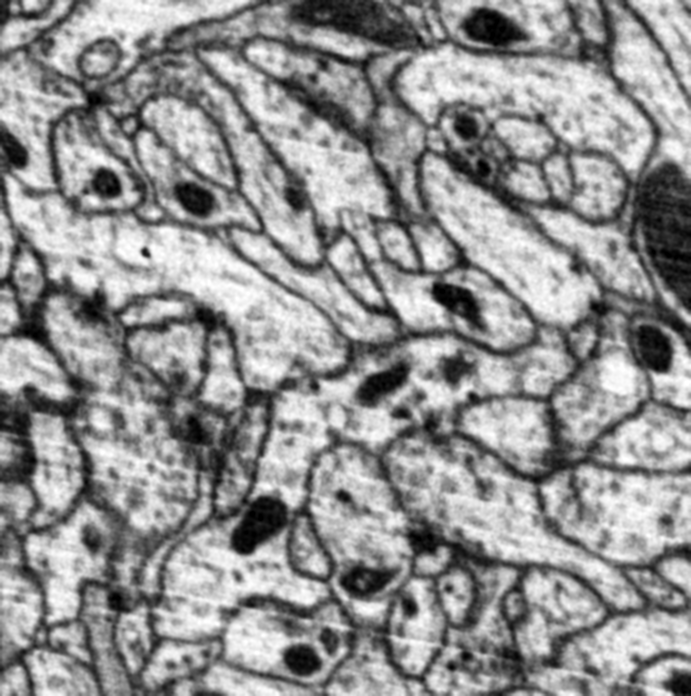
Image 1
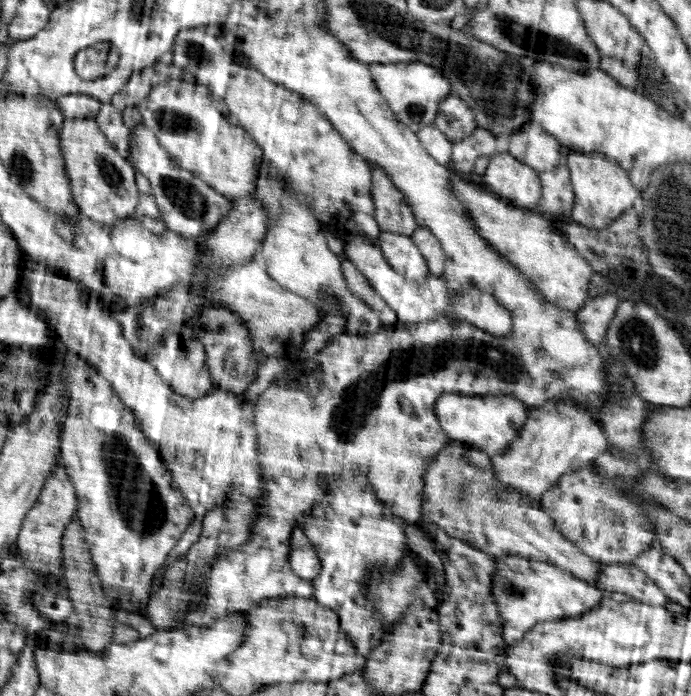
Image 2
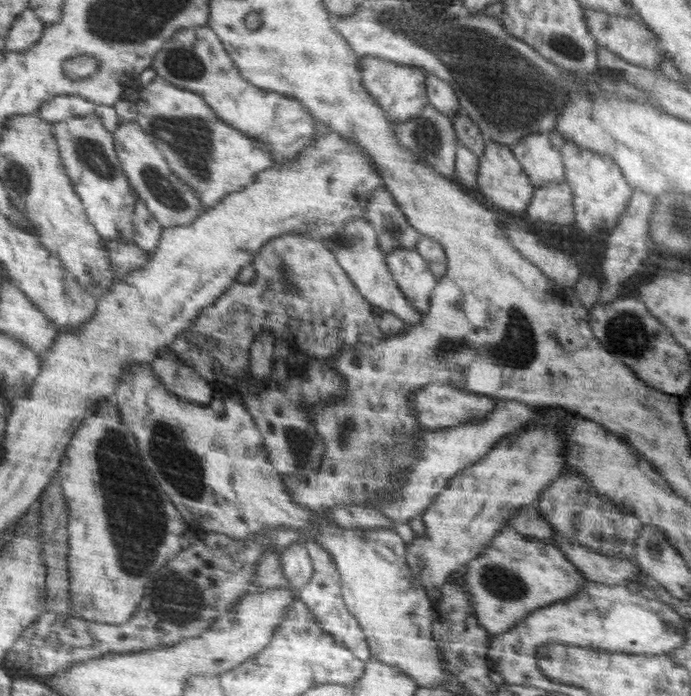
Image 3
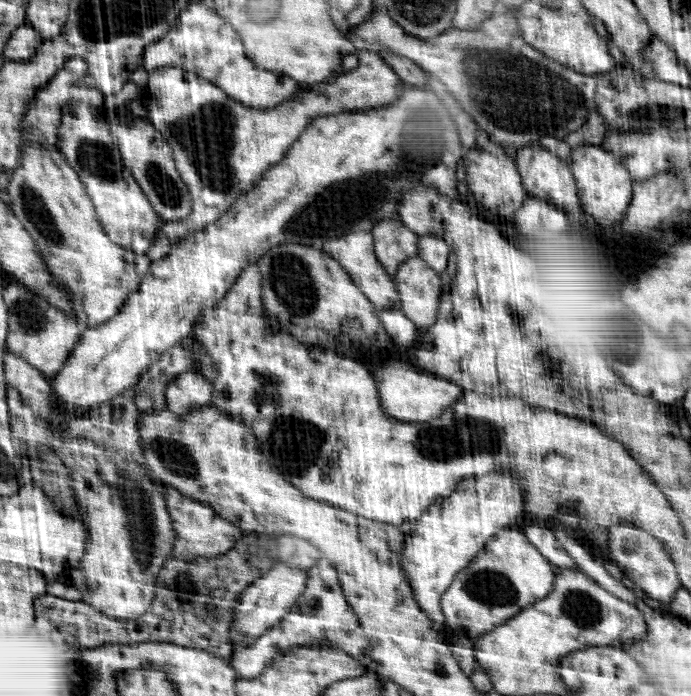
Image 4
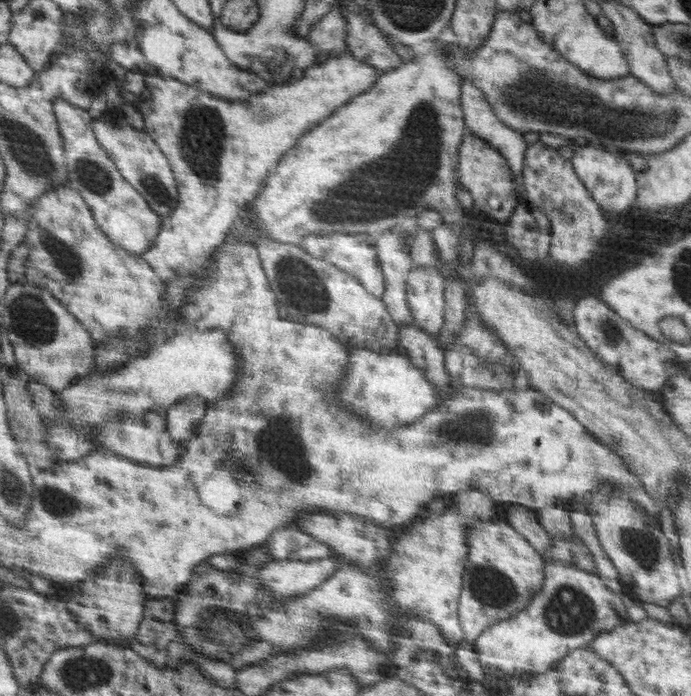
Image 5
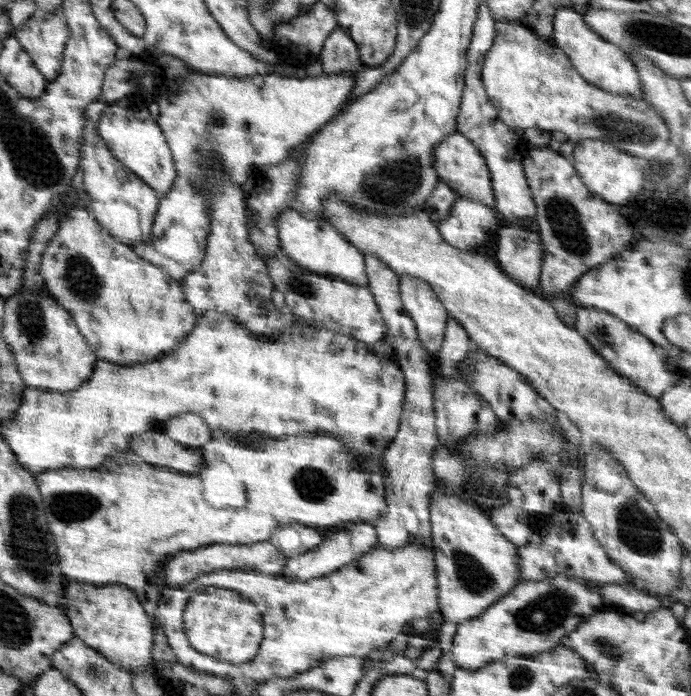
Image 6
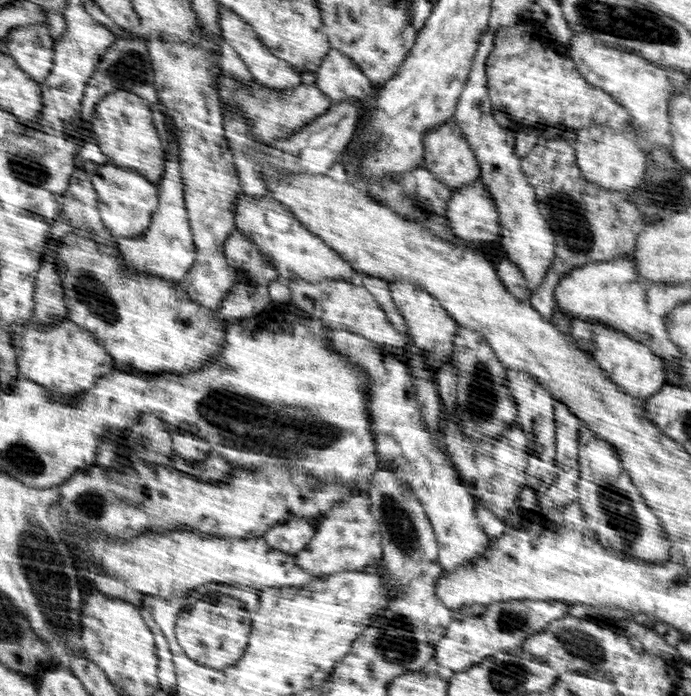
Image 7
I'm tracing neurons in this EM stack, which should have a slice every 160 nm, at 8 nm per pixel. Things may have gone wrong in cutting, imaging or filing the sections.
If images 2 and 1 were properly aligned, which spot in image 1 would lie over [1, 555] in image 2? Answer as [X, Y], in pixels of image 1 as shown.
[1, 555]

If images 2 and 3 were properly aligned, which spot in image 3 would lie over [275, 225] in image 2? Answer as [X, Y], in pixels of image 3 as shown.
[269, 226]

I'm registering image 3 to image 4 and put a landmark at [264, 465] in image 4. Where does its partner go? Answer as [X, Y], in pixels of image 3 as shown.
[265, 473]

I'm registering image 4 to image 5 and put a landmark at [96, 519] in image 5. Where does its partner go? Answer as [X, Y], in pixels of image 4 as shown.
[98, 519]

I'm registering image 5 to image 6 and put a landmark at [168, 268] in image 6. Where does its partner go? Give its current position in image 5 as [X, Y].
[171, 273]

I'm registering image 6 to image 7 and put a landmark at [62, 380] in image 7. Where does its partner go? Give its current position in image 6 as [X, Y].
[61, 386]

